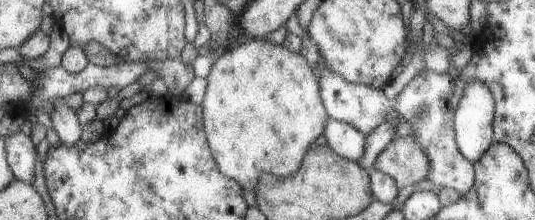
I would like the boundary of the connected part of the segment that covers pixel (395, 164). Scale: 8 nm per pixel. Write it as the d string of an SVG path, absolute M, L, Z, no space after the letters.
M397 136L379 155L374 170L390 176L398 189L425 180L431 172L427 151L412 136Z

